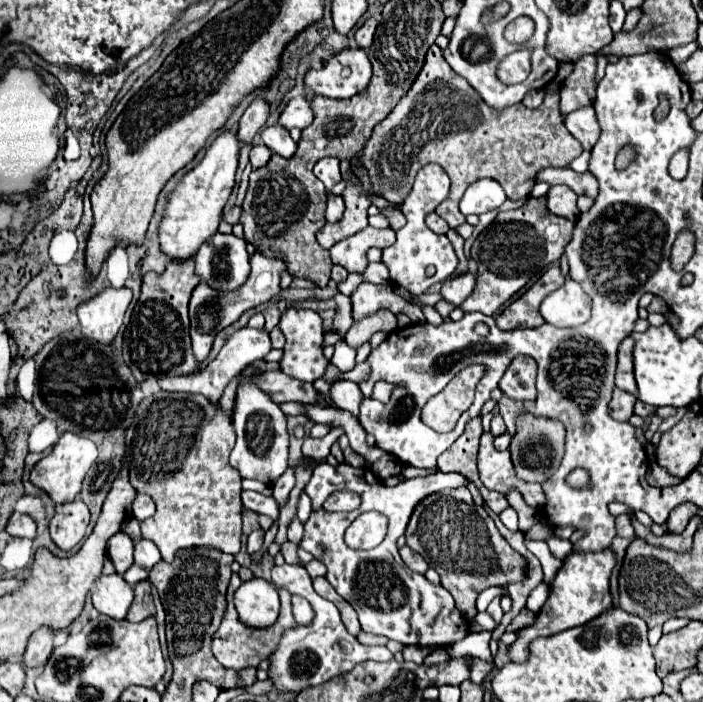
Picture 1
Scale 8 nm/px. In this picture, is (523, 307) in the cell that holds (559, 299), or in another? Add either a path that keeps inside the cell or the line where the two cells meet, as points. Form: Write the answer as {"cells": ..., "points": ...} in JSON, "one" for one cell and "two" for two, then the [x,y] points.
{"cells":"two","points":[[545,323],[539,311],[540,304],[550,292],[562,286],[565,282],[565,277]]}

